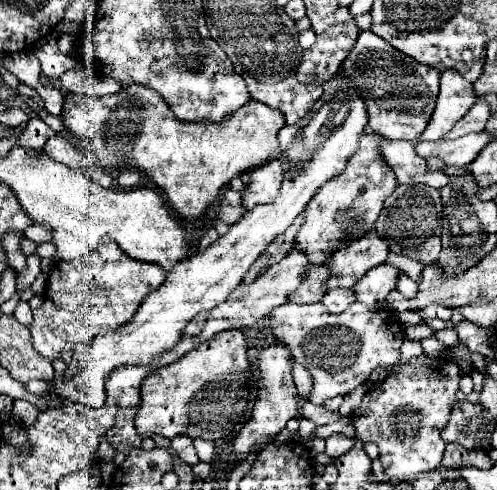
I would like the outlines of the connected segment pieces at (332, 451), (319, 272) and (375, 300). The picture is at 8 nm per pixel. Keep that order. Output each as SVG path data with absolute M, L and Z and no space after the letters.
M333 434L333 436L327 438L327 450L325 452L329 456L337 458L337 456L341 456L341 452L347 452L351 446L353 446L352 439L347 438L343 434Z
M309 266L299 288L295 292L291 292L287 296L289 302L295 302L295 304L309 304L309 302L319 302L323 298L323 292L327 288L323 288L327 280L327 270L325 266Z
M379 264L371 268L371 272L367 272L353 288L357 302L363 302L367 306L381 304L387 298L387 294L395 288L397 274L399 270L389 264Z

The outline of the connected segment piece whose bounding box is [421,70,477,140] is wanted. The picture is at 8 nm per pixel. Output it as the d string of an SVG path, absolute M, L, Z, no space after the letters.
M443 70L441 72L441 90L437 96L437 106L433 110L433 116L429 120L427 130L423 132L421 140L441 140L445 134L455 126L457 120L461 120L471 104L475 104L477 94L473 90L473 84L463 80L459 72Z

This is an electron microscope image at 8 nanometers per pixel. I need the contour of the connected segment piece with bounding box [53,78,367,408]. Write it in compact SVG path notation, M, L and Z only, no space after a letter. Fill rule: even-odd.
M333 78L327 82L323 96L313 104L309 114L293 126L279 130L281 156L285 178L277 198L271 204L255 206L237 224L229 228L215 244L205 252L193 254L179 260L169 272L163 286L151 292L133 322L115 330L101 332L89 346L89 360L81 374L73 380L63 380L53 386L55 394L65 402L81 402L87 408L99 408L105 402L105 376L119 366L127 364L149 364L161 352L173 349L179 342L187 320L195 318L199 312L209 312L219 306L227 296L243 282L249 268L259 260L259 256L269 248L269 244L283 234L297 216L303 214L309 200L339 172L343 172L351 152L355 152L359 136L367 124L367 110L363 108L361 96L347 84L347 80Z

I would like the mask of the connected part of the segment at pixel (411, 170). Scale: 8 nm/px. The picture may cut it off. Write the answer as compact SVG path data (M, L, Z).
M381 140L381 156L387 166L395 172L399 184L427 184L431 188L441 188L447 184L445 172L431 172L425 166L425 160L415 154L413 142L397 142L397 140Z

